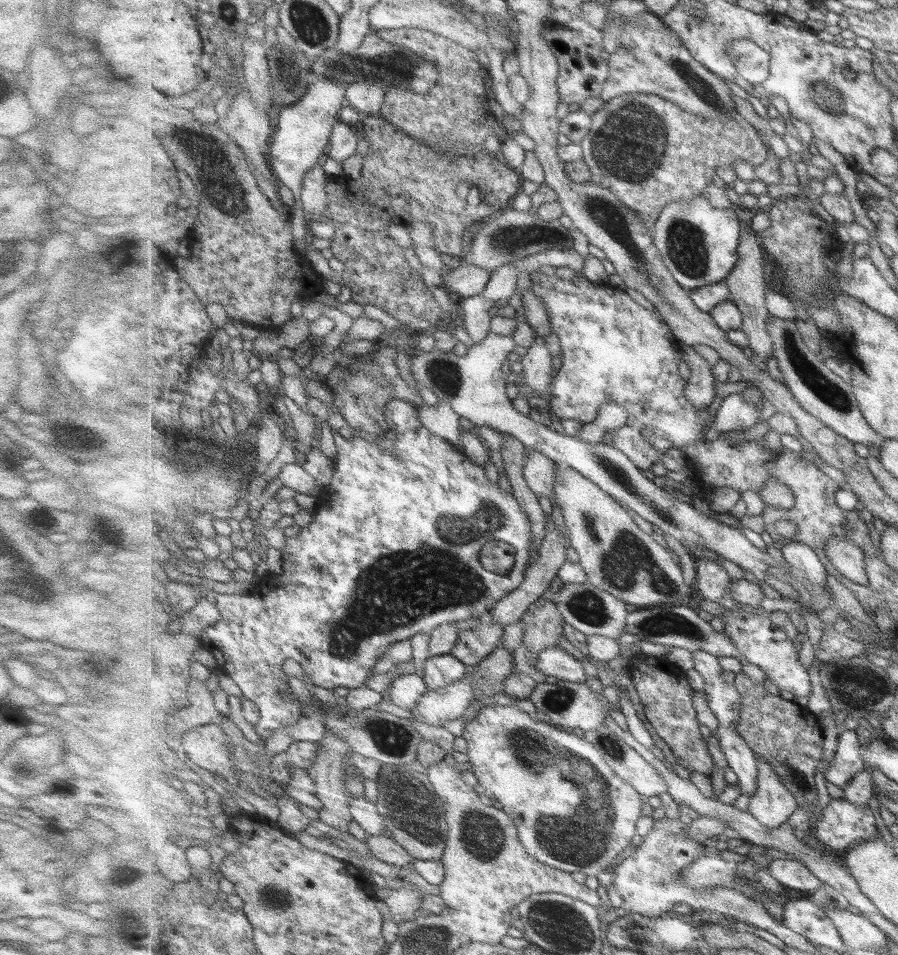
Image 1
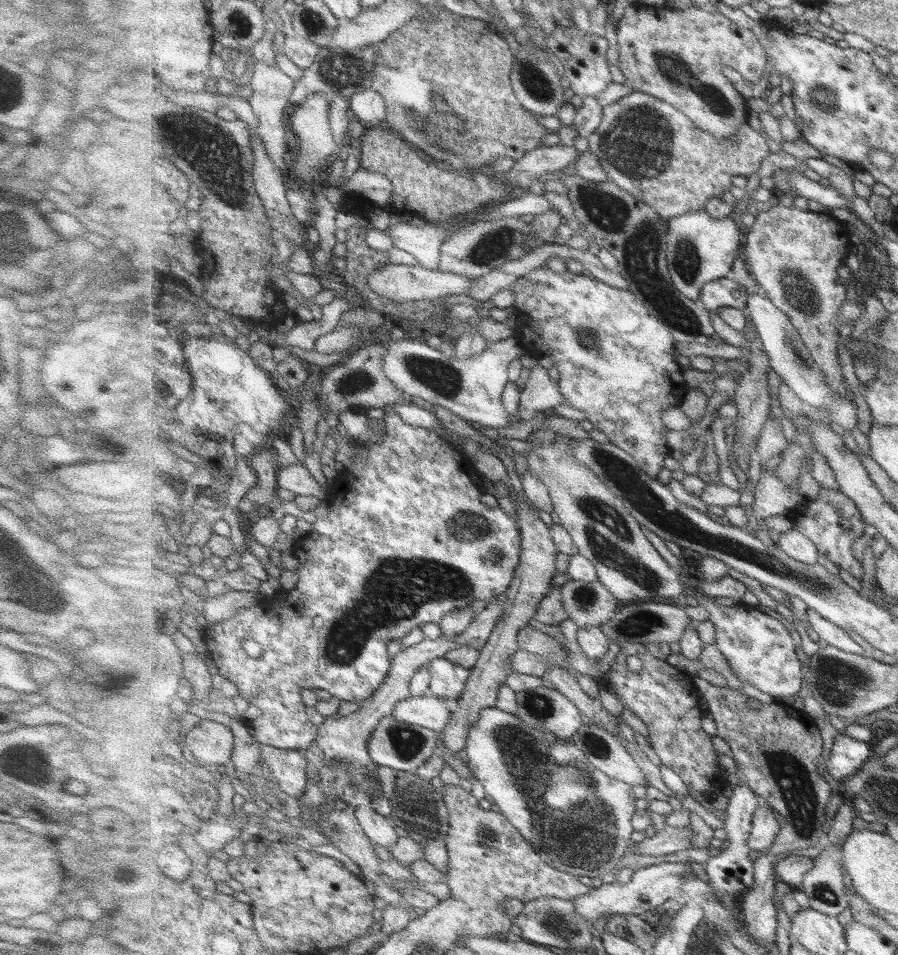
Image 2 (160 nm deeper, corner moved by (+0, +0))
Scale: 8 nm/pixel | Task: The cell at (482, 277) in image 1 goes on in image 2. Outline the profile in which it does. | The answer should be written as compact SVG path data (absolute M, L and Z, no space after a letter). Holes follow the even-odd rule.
M392 264L382 266L373 271L368 278L368 287L379 296L393 302L417 303L437 301L453 294L468 294L469 287L475 278L467 278L453 272L443 272L439 269L428 269L423 265Z

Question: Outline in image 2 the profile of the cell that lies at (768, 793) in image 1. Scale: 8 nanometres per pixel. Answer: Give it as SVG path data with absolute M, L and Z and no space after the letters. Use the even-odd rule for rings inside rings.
M760 798L760 806L756 810L753 820L749 848L753 851L764 852L765 849L769 849L775 843L781 831L781 824L775 818L772 806L766 800Z

